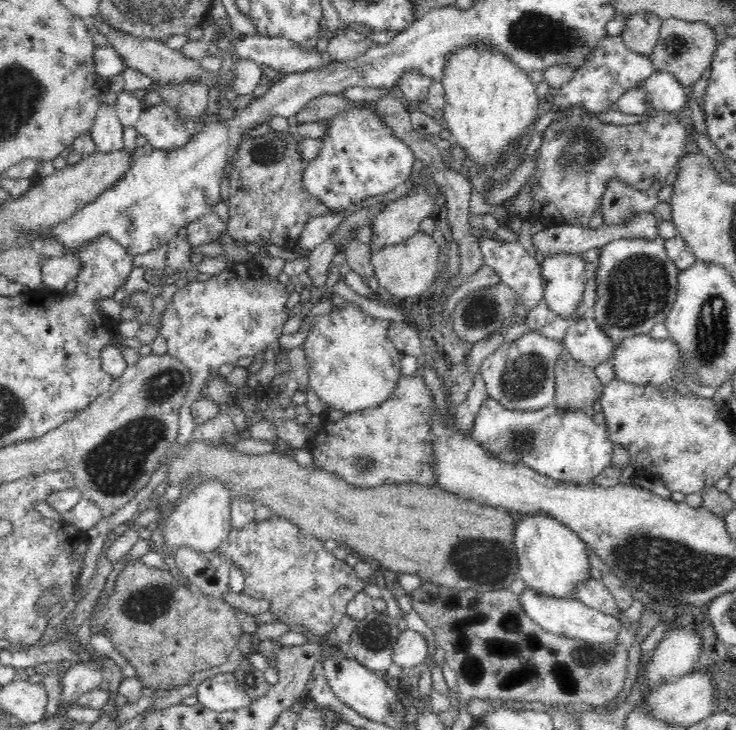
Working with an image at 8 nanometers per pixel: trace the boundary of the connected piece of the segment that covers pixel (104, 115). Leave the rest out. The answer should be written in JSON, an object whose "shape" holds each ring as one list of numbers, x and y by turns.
{"shape":[[102,103,94,126,89,130,98,151,108,153,122,150,124,125,120,122,115,107]]}

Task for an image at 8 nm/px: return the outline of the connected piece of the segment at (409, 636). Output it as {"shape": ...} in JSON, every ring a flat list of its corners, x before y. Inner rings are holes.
{"shape":[[407,628,401,632,398,641,393,649,393,662,399,667,412,668,420,666,428,654,427,640,424,640,423,634,414,632]]}

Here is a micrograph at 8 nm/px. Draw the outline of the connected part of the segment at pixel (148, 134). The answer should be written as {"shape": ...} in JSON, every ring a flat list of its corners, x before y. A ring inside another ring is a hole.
{"shape":[[167,103,144,109,135,129,137,134,142,134,147,139,148,144,162,151,179,150,193,136,181,114]]}

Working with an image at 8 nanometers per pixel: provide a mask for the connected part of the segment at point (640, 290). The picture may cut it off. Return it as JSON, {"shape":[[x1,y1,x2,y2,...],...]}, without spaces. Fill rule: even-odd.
{"shape":[[618,239,600,249,596,268,598,299,595,319,617,347,625,338,649,334,658,322,666,322,678,296,679,268,667,255,664,239]]}

